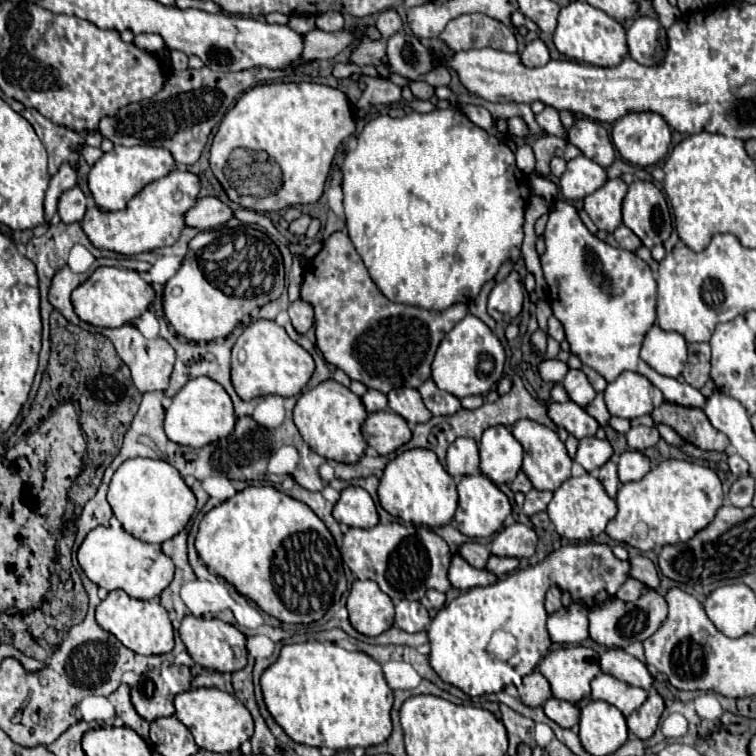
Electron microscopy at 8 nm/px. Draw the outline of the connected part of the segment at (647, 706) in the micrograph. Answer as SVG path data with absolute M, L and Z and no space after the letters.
M655 689L649 691L649 697L647 701L627 717L627 727L629 731L639 737L639 739L649 739L653 737L655 729L657 729L657 723L659 723L659 717L663 713L665 705L663 705L663 699L659 697L659 693Z

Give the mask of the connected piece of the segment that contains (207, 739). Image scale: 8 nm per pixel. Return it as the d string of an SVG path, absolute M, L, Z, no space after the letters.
M189 689L175 697L175 717L191 731L195 743L201 749L215 753L233 753L239 751L239 745L253 735L251 713L239 703L233 695L221 689Z

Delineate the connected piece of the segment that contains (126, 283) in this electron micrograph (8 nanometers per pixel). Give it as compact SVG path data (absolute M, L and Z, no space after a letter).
M99 267L87 281L71 293L71 303L77 317L97 327L121 327L137 319L153 301L153 289L135 271L123 271L117 267Z

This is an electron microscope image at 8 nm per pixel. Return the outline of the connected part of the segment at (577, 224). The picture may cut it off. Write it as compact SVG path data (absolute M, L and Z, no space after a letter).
M563 199L553 203L543 237L547 249L541 255L541 267L549 283L547 299L553 315L565 327L571 353L601 373L607 381L613 381L623 371L635 371L661 389L665 401L685 407L703 407L705 397L697 389L659 375L639 357L641 341L657 319L657 285L653 285L649 265L631 251L599 241L583 225L577 209Z

